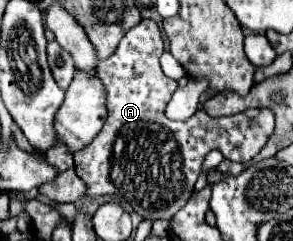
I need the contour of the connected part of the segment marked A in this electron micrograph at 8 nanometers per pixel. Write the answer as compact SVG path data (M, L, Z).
M143 19L141 24L137 24L125 34L113 56L97 62L99 78L103 80L107 90L109 116L101 132L91 140L91 144L73 154L75 172L87 186L85 190L87 198L97 198L105 194L121 196L125 202L131 204L131 208L139 216L151 222L171 220L175 216L175 212L187 202L189 194L193 192L195 180L201 172L201 162L207 156L207 152L215 148L213 144L223 144L221 138L223 120L211 118L203 110L195 112L193 118L189 118L187 122L173 122L165 116L165 106L171 94L177 90L177 82L163 74L159 66L161 52L163 52L163 40L157 24L151 19Z

